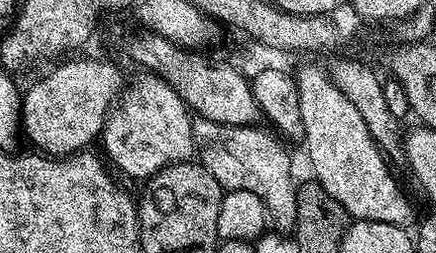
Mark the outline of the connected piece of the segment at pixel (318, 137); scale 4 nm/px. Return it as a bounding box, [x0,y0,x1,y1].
[294,65,415,227]

